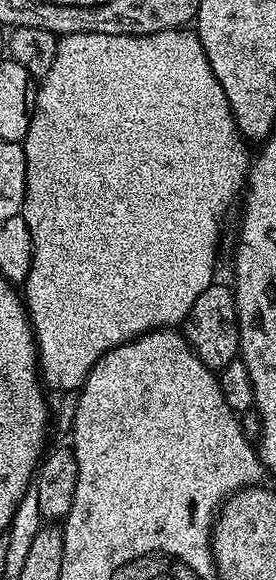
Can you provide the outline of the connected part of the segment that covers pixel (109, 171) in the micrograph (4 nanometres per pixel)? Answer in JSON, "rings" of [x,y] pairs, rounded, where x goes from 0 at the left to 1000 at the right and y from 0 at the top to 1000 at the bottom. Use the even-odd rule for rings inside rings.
{"rings":[[[645,48],[529,59],[525,62],[464,62],[446,55],[442,59],[254,59],[250,62],[214,64],[203,71],[196,114],[181,114],[181,128],[167,128],[156,138],[141,140],[130,153],[130,174],[116,184],[109,224],[94,224],[80,247],[94,266],[94,334],[87,336],[80,371],[91,376],[94,388],[109,393],[109,409],[120,410],[116,457],[101,476],[80,488],[80,516],[91,531],[101,534],[101,550],[116,553],[116,578],[130,588],[130,605],[138,609],[138,640],[156,660],[178,671],[188,667],[207,669],[217,676],[272,678],[304,664],[304,655],[326,645],[333,633],[402,600],[442,597],[514,576],[565,571],[569,566],[623,566],[649,560],[667,547],[681,543],[688,528],[703,528],[703,521],[717,521],[717,507],[732,507],[732,500],[746,500],[775,488],[779,476],[768,474],[783,469],[783,419],[797,414],[797,391],[812,386],[812,371],[822,369],[826,357],[851,348],[855,336],[862,336],[862,345],[877,326],[888,322],[906,288],[902,250],[884,236],[870,233],[855,216],[855,200],[841,195],[833,176],[804,155],[804,141],[790,141],[790,134],[775,134],[775,121],[761,121],[761,107],[746,100],[746,86],[732,86],[732,72],[710,64],[707,53]]]}

